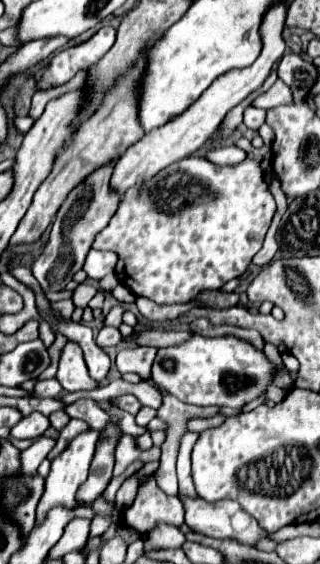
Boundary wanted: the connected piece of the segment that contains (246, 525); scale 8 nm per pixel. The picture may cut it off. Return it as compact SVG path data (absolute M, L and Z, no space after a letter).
M183 499L185 523L203 535L215 539L235 539L237 543L255 547L257 541L269 537L269 531L259 527L257 519L251 519L241 511L235 501L215 501L207 503L203 499Z

